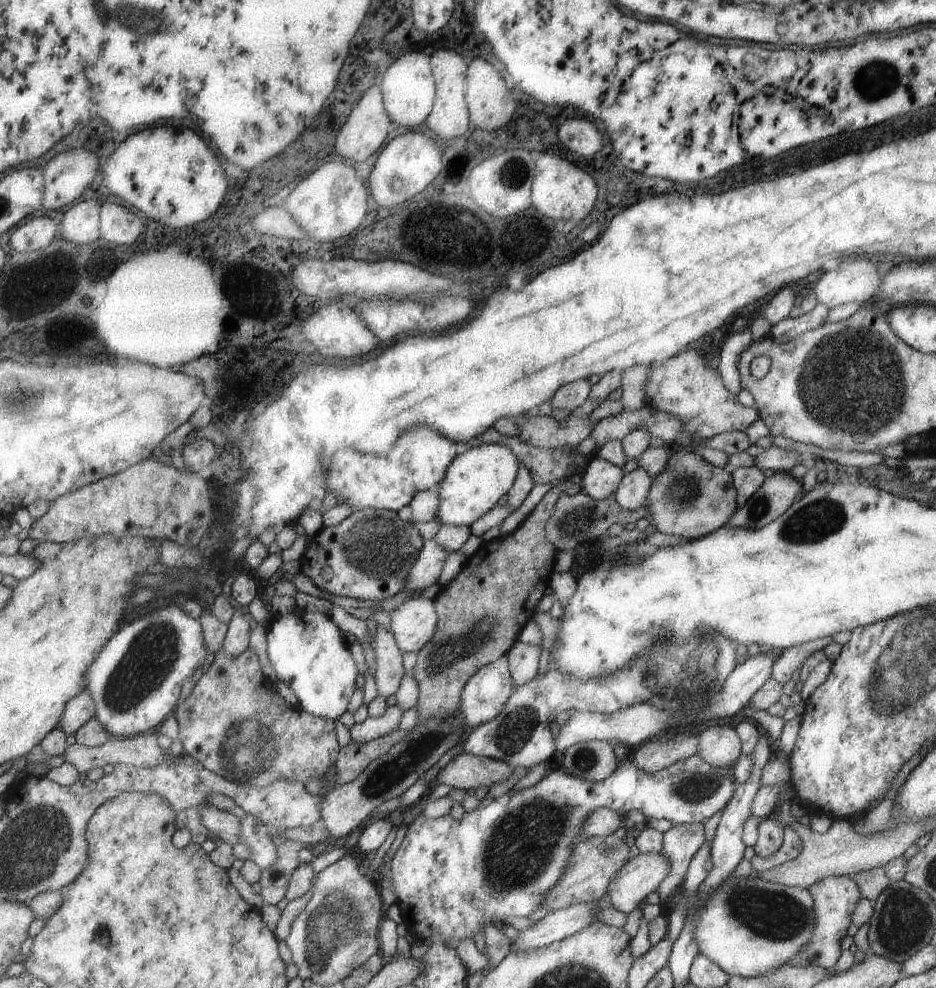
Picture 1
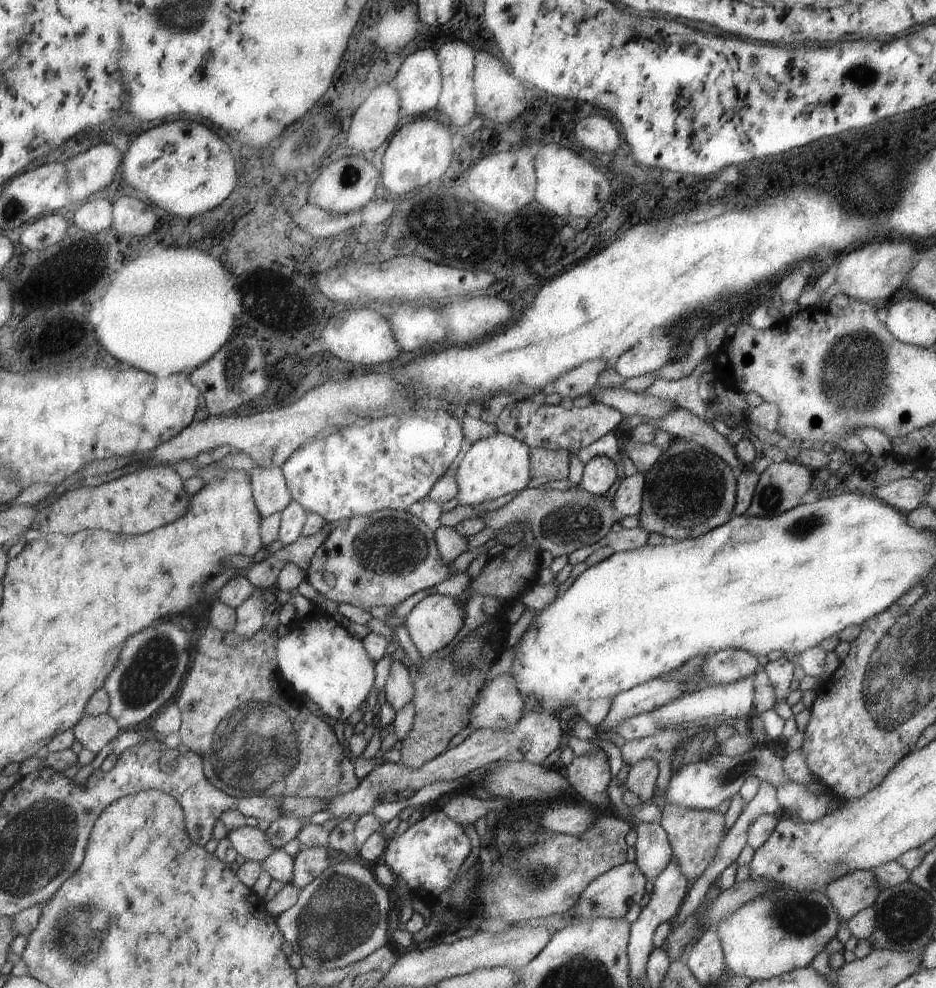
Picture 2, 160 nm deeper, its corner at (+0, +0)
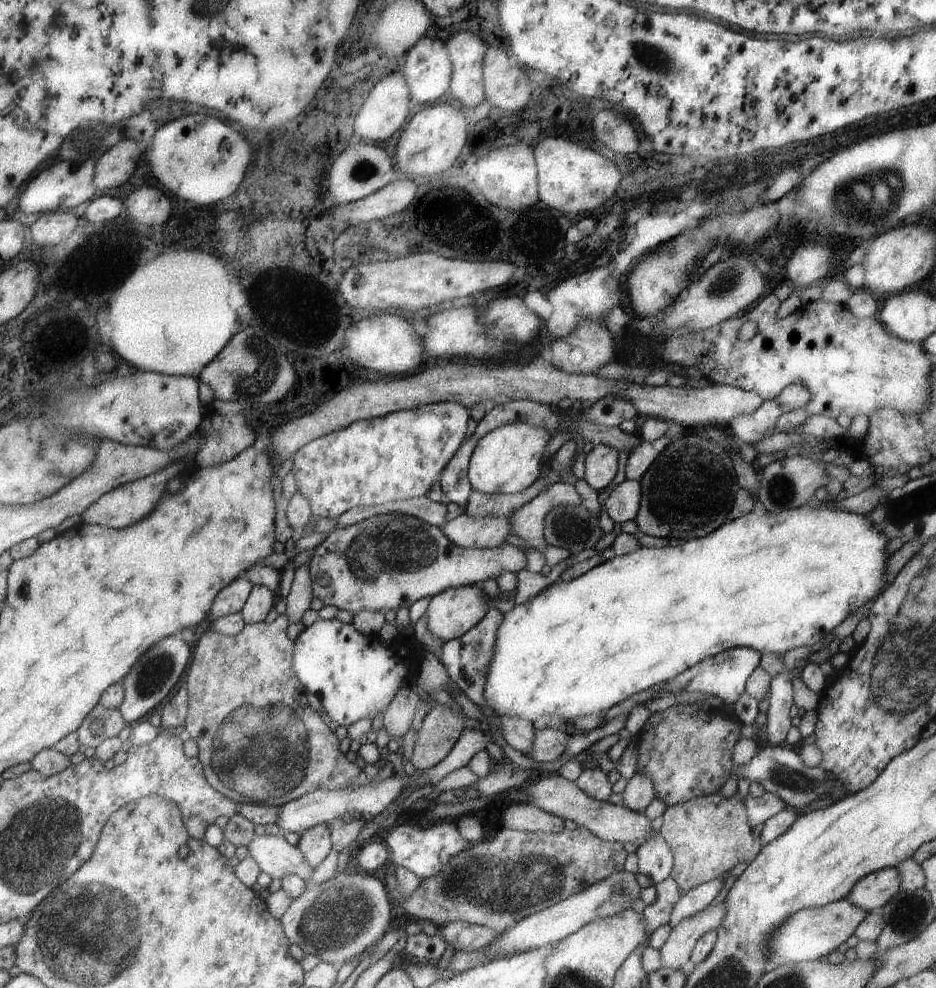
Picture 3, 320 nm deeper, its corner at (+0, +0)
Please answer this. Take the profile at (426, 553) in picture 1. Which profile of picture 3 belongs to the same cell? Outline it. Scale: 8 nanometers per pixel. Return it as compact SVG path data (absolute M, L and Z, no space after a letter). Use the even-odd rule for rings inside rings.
M461 512L453 520L445 522L441 530L457 546L490 549L505 543L505 538L512 534L510 514L474 519Z

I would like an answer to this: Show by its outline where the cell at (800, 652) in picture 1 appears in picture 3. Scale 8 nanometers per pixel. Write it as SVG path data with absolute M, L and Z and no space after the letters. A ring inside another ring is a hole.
M787 670L770 677L768 699L766 712L768 744L769 746L781 745L790 727L790 718L787 713L792 705L792 686Z

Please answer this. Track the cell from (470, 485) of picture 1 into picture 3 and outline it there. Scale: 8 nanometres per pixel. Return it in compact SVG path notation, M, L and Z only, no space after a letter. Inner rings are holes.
M511 421L477 439L468 462L468 481L473 489L487 494L518 493L533 484L540 475L545 446L554 434L553 429Z

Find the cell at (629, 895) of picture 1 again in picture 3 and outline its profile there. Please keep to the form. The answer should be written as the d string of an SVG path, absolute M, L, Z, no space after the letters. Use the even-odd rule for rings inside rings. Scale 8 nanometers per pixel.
M627 871L610 874L603 881L588 886L584 891L576 895L568 896L532 915L515 921L511 926L504 928L489 944L481 950L487 951L494 957L510 957L515 953L522 953L529 949L545 946L546 944L557 943L562 938L569 936L579 930L585 923L596 918L608 917L621 909L629 908L632 902L639 897L639 886L635 882L635 875Z

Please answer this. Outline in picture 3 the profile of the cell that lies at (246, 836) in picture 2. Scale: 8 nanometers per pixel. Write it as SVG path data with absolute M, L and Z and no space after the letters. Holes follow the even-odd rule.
M281 833L256 836L246 848L260 870L270 874L272 878L297 875L305 881L313 874L315 867L305 860L299 847L289 844Z

